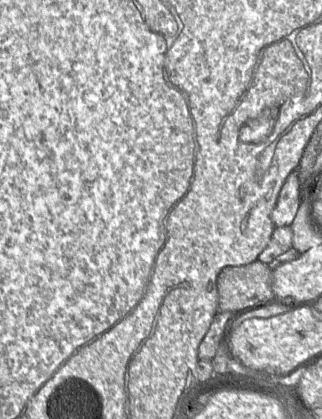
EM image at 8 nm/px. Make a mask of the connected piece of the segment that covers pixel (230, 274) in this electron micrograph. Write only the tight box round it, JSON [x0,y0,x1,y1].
[217,260,275,312]

